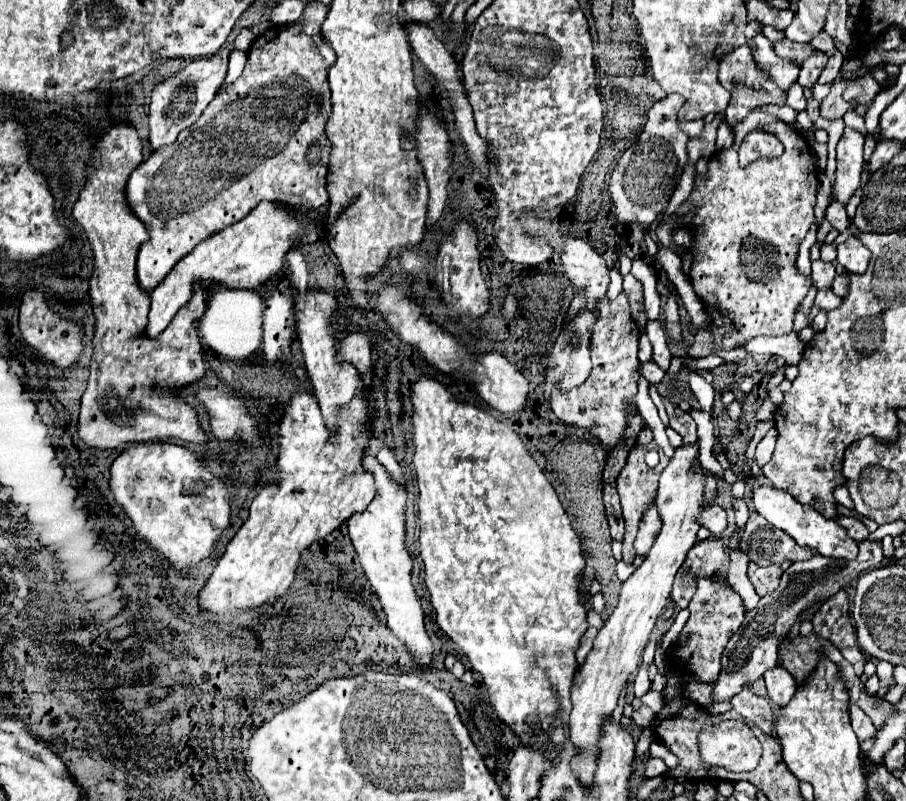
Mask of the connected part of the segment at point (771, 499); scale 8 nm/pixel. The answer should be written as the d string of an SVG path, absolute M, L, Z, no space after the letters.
M772 486L756 488L754 490L754 510L758 510L758 514L766 516L766 520L772 526L776 526L776 528L784 530L786 534L790 534L798 544L810 546L810 548L818 550L818 554L822 554L822 556L846 558L846 560L858 556L858 544L854 540L850 540L846 530L836 520L824 518L816 508L800 504L788 492L782 492L782 490L772 488Z

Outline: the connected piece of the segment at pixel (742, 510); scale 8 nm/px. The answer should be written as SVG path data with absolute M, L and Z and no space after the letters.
M732 500L732 506L734 506L734 512L736 512L736 526L740 528L740 534L742 534L742 528L746 524L746 516L748 516L748 506L742 500Z

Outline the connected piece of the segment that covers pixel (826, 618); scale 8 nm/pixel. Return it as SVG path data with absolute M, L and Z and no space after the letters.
M840 590L832 598L828 598L820 610L814 612L812 616L814 624L814 634L830 640L838 650L844 654L844 658L854 666L856 674L860 676L864 672L866 656L858 648L856 642L856 632L852 626L850 618L850 604L848 604L848 594Z

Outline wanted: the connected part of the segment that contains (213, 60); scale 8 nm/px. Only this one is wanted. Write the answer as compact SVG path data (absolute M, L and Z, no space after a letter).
M222 46L214 56L208 58L194 58L180 74L174 78L168 78L160 82L154 92L152 92L152 102L150 102L150 146L152 150L158 150L162 146L174 144L178 134L192 126L204 108L212 102L214 94L220 90L224 76L226 76L226 64L228 64L228 54L232 46Z

